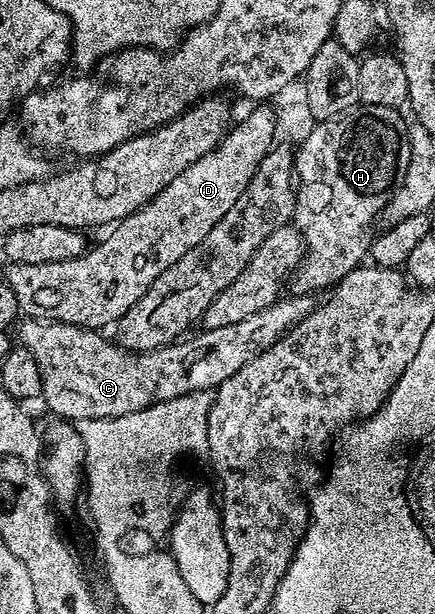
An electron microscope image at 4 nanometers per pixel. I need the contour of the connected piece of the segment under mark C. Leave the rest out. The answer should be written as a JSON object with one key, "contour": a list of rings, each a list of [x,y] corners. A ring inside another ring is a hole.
{"contour":[[[294,294],[288,298],[278,298],[269,307],[241,321],[200,330],[193,337],[186,336],[149,352],[121,348],[110,338],[105,339],[98,330],[40,318],[23,320],[17,339],[37,360],[42,381],[40,396],[51,415],[73,423],[98,422],[132,414],[157,402],[188,396],[193,389],[218,388],[250,359],[285,335],[315,306],[310,294]]]}

